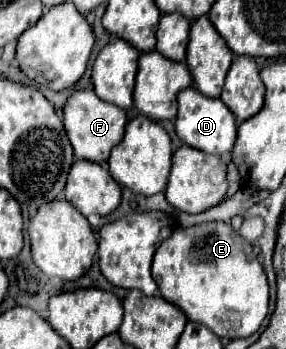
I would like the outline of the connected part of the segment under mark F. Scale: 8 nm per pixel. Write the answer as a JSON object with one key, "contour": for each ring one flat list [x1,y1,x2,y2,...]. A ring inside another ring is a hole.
{"contour":[[91,88,77,90,71,94,63,108,63,124,67,130,67,136,73,144,75,156,79,160,91,160,95,164,105,164,109,160,111,150,123,140,127,114,123,108,103,102]]}

